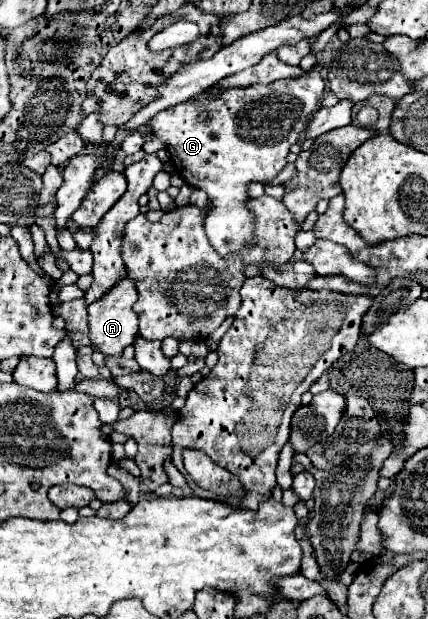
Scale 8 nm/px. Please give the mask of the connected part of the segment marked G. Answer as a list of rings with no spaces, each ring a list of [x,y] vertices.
[[[318,70],[304,78],[276,80],[248,88],[228,88],[222,92],[204,90],[194,100],[186,100],[150,118],[150,130],[166,144],[174,170],[192,188],[208,194],[210,208],[204,218],[204,232],[220,256],[242,254],[254,244],[256,218],[248,208],[248,188],[252,182],[266,184],[286,166],[290,146],[306,132],[312,112],[316,112],[324,92]]]

